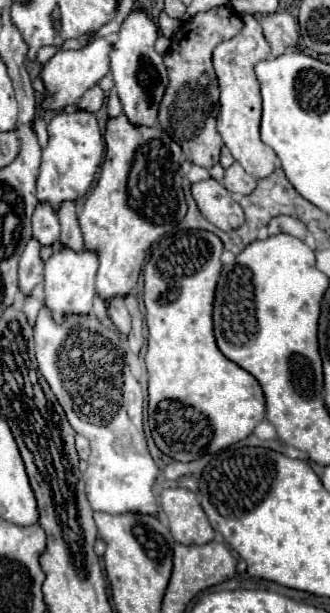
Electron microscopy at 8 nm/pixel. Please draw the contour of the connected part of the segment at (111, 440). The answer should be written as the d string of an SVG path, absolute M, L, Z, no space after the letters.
M45 307L39 311L35 323L39 373L49 383L75 433L87 437L91 443L89 467L83 473L91 507L113 515L159 515L159 505L153 495L159 469L145 443L141 385L125 363L125 351L125 337L117 329L103 325L93 313L65 319L57 327Z

